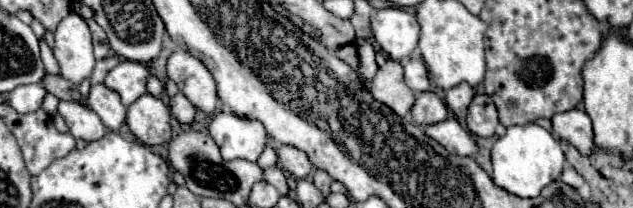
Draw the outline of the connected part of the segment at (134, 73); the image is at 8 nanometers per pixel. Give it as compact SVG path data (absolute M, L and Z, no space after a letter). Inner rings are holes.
M122 60L114 70L108 72L104 84L118 92L124 106L130 106L136 98L140 98L146 92L146 82L150 78L150 72L140 62Z

